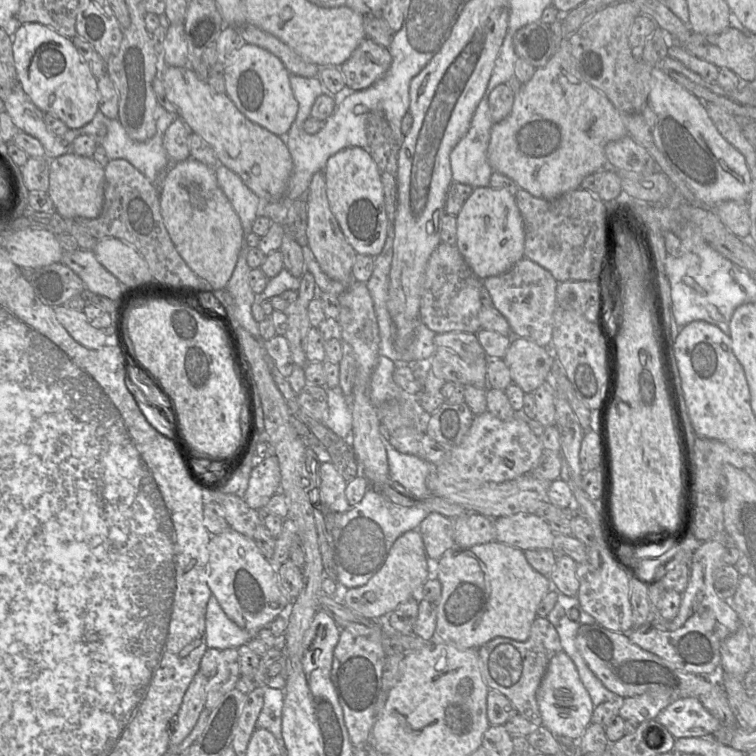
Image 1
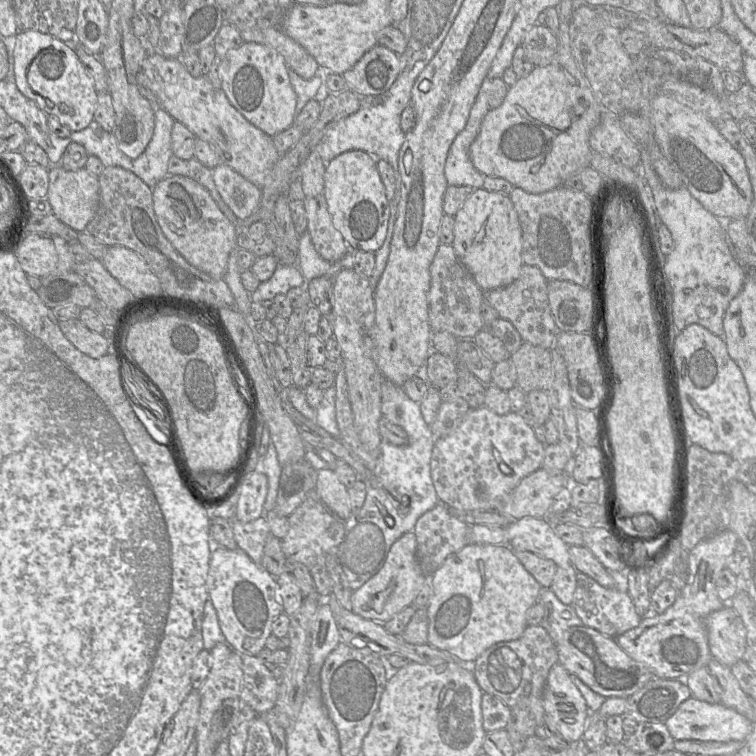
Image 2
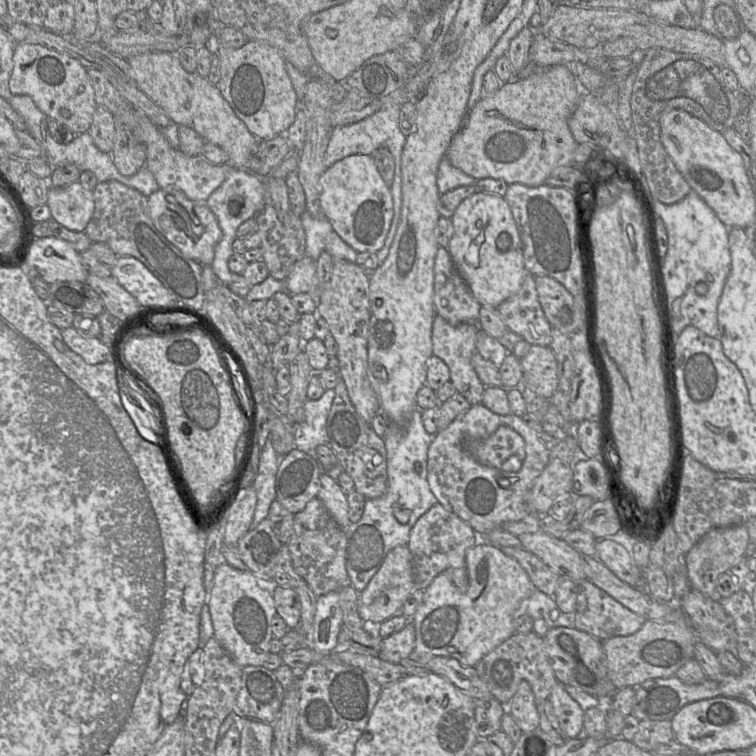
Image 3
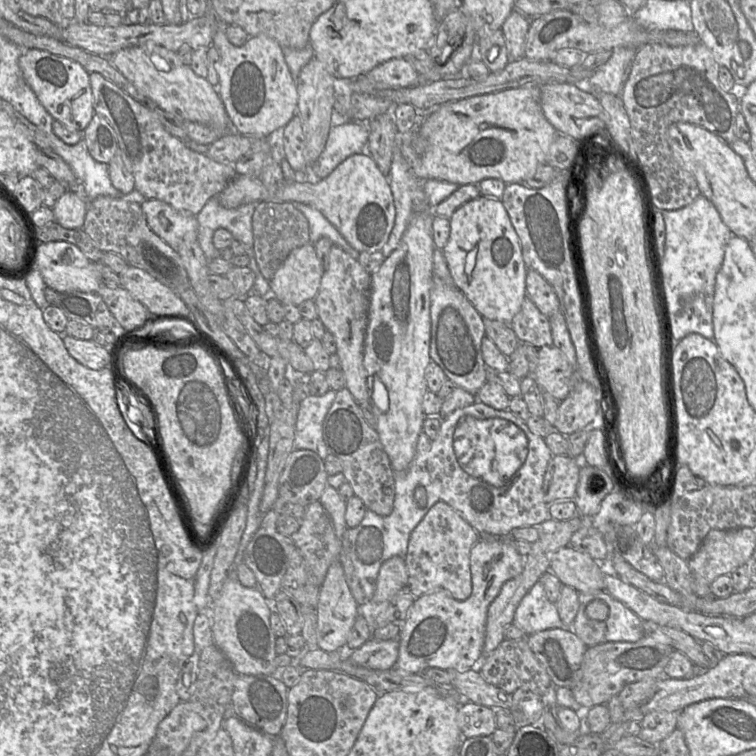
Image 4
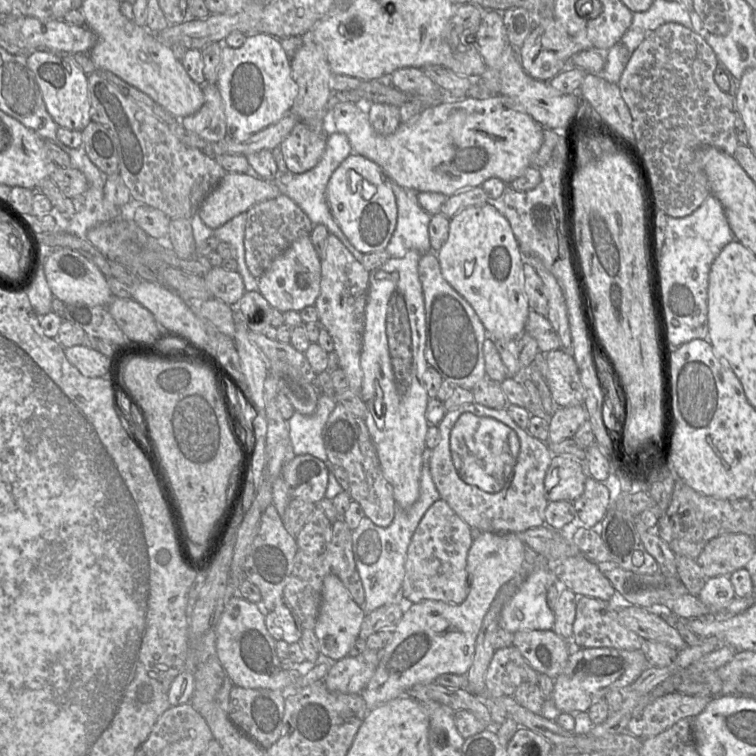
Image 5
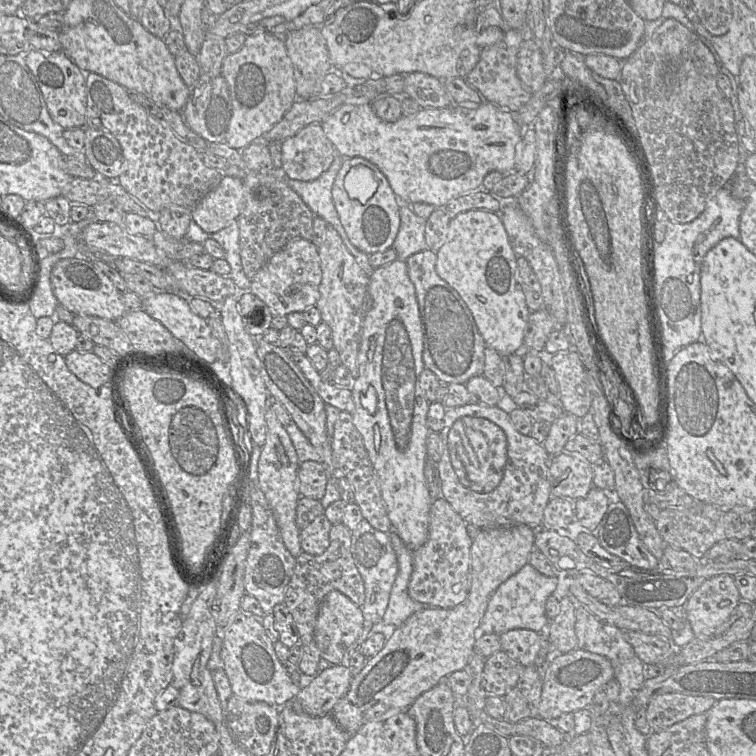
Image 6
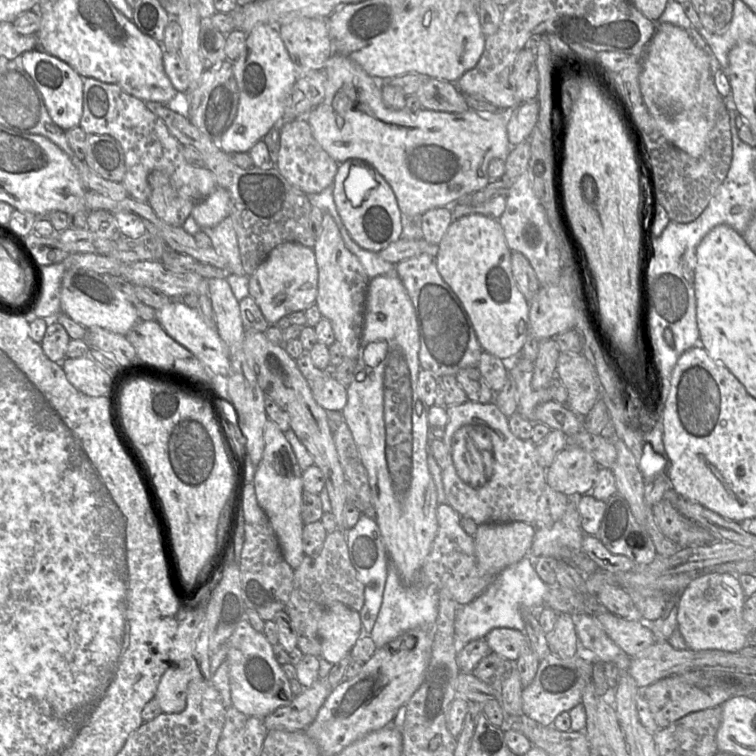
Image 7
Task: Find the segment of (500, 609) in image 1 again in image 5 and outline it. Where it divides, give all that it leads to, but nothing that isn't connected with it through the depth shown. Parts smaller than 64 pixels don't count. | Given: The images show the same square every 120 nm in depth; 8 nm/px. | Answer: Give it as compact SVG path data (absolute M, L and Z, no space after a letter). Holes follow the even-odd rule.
M482 532L473 540L467 556L467 577L469 593L461 604L448 604L436 600L413 603L396 625L389 644L378 651L377 668L360 692L369 709L400 696L414 685L435 682L442 674L467 675L473 662L475 644L483 619L499 589L512 579L523 567L525 544L517 533Z

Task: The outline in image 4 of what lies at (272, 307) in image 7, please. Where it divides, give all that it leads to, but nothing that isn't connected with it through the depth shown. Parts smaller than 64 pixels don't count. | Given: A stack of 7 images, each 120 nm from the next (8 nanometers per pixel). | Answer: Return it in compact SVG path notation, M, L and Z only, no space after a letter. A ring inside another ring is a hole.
M307 243L292 250L277 269L269 281L271 296L283 305L295 306L314 299L323 273L314 245Z

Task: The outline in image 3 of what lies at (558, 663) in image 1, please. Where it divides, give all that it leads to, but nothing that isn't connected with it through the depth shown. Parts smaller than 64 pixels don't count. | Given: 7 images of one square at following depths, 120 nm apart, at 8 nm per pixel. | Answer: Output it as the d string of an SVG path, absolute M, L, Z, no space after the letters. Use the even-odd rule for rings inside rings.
M558 682L551 691L549 700L559 725L567 738L577 738L584 728L584 711L570 694L565 690L565 684Z

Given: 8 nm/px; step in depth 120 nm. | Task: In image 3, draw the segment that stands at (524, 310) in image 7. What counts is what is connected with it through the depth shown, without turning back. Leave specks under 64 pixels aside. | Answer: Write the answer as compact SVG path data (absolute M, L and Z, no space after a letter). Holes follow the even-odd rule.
M477 191L464 199L452 218L453 236L447 247L451 259L481 306L496 308L515 294L525 275L521 237L503 196Z

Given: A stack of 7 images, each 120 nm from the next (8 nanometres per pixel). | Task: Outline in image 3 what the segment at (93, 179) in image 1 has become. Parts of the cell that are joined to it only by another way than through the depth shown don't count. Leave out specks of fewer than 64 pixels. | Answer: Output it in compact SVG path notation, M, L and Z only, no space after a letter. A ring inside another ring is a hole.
M78 181L64 187L52 187L48 192L46 205L51 217L66 229L74 232L84 232L94 213L93 191L84 188Z

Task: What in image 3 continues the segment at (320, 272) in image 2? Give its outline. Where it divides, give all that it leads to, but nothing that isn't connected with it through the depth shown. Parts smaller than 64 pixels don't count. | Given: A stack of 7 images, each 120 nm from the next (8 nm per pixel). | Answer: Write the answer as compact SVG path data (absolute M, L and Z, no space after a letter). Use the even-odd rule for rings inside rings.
M305 211L300 219L306 235L306 256L317 261L320 254L326 251L333 259L356 262L358 252L341 239L326 218L314 218Z

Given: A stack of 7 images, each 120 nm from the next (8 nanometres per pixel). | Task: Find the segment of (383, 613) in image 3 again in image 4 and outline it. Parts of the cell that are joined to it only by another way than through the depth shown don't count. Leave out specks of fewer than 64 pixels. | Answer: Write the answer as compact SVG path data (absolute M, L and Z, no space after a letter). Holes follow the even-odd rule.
M393 556L381 565L375 592L370 601L374 604L386 602L402 589L407 588L407 584L408 573L405 558Z

